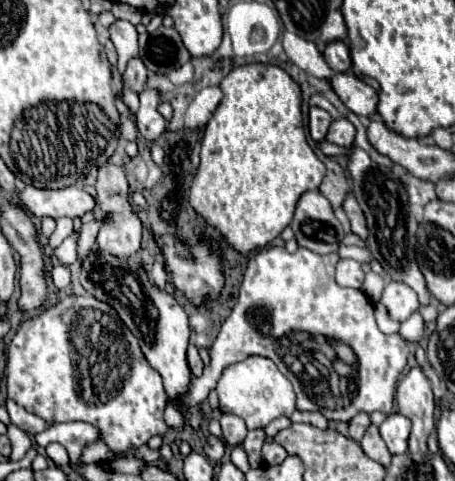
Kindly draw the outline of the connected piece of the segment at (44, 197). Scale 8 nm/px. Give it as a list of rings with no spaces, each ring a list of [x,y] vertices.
[[[71,185],[67,189],[51,191],[51,189],[37,189],[37,187],[25,187],[21,191],[21,205],[35,217],[83,217],[85,213],[95,209],[95,199]]]

